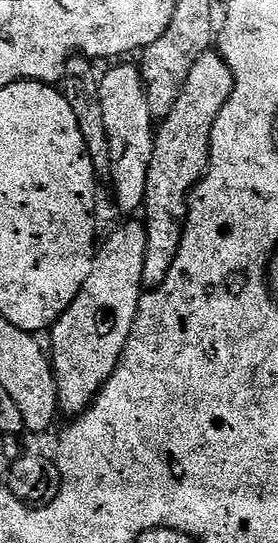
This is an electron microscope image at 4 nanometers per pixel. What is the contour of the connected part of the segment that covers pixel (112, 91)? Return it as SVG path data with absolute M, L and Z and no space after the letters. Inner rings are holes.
M118 62L99 79L100 103L104 110L104 125L111 150L108 182L114 187L114 200L122 212L139 211L148 186L148 166L152 162L156 118L148 110L146 83L137 63Z

